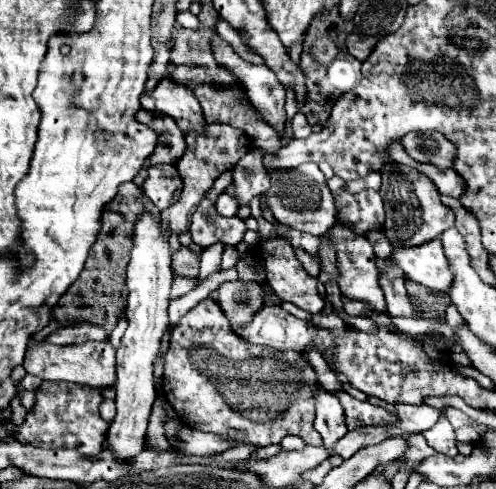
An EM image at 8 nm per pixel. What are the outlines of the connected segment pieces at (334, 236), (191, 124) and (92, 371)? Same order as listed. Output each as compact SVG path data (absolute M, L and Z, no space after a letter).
M334 226L326 238L334 240L336 244L336 266L340 270L340 290L346 298L350 300L358 300L358 302L366 302L372 306L372 312L376 314L384 314L386 312L386 300L384 300L384 292L378 284L378 268L376 268L376 254L372 250L372 244L364 238L364 236L356 236L352 230L348 228L340 228Z
M162 78L152 92L144 92L140 96L140 104L144 110L172 116L184 134L204 130L206 122L192 88L170 82L170 78Z
M30 340L24 368L32 376L40 376L42 380L66 380L76 382L92 388L106 388L116 382L114 374L114 346L106 342L84 342L84 344L70 344L70 346L58 346L52 342L36 342Z

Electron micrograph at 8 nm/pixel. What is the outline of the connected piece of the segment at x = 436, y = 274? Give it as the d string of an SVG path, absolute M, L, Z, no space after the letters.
M438 238L422 246L392 246L390 258L404 270L406 278L430 290L448 290L452 284L448 260Z

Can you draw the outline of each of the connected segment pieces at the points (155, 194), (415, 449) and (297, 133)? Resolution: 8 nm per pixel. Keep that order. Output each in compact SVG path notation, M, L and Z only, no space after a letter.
M158 164L146 168L146 180L142 184L142 190L160 210L166 210L178 200L180 186L182 180L174 164Z
M410 434L406 436L406 440L408 440L408 448L406 448L406 454L402 454L404 466L416 466L422 458L436 454L434 450L430 450L430 446L426 446L426 440L422 438L422 434Z
M298 112L292 120L292 130L294 130L294 138L306 138L312 132L312 126L308 124L306 116L302 112Z

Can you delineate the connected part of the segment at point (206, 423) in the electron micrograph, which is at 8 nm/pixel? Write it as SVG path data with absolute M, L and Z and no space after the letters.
M208 298L202 300L179 320L170 338L172 339L166 352L164 368L164 396L188 428L212 432L218 436L226 436L228 428L242 428L248 432L248 444L258 446L278 444L286 434L296 434L304 438L306 444L316 446L318 436L312 426L316 406L314 396L318 390L324 388L318 384L316 370L310 366L304 354L296 354L292 350L278 354L266 346L254 345L236 337L230 330L224 312L218 308L216 302Z

